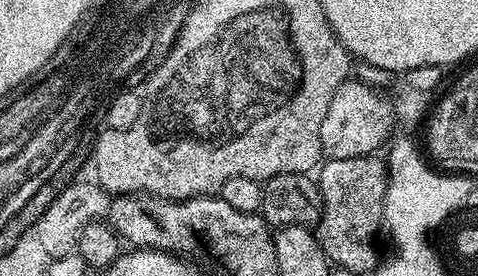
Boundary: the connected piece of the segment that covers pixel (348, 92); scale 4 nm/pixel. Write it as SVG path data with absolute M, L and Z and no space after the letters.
M349 80L334 92L334 100L330 100L330 108L326 108L326 117L322 119L320 137L324 154L329 159L375 155L388 142L390 111L372 90L375 89L363 80Z

